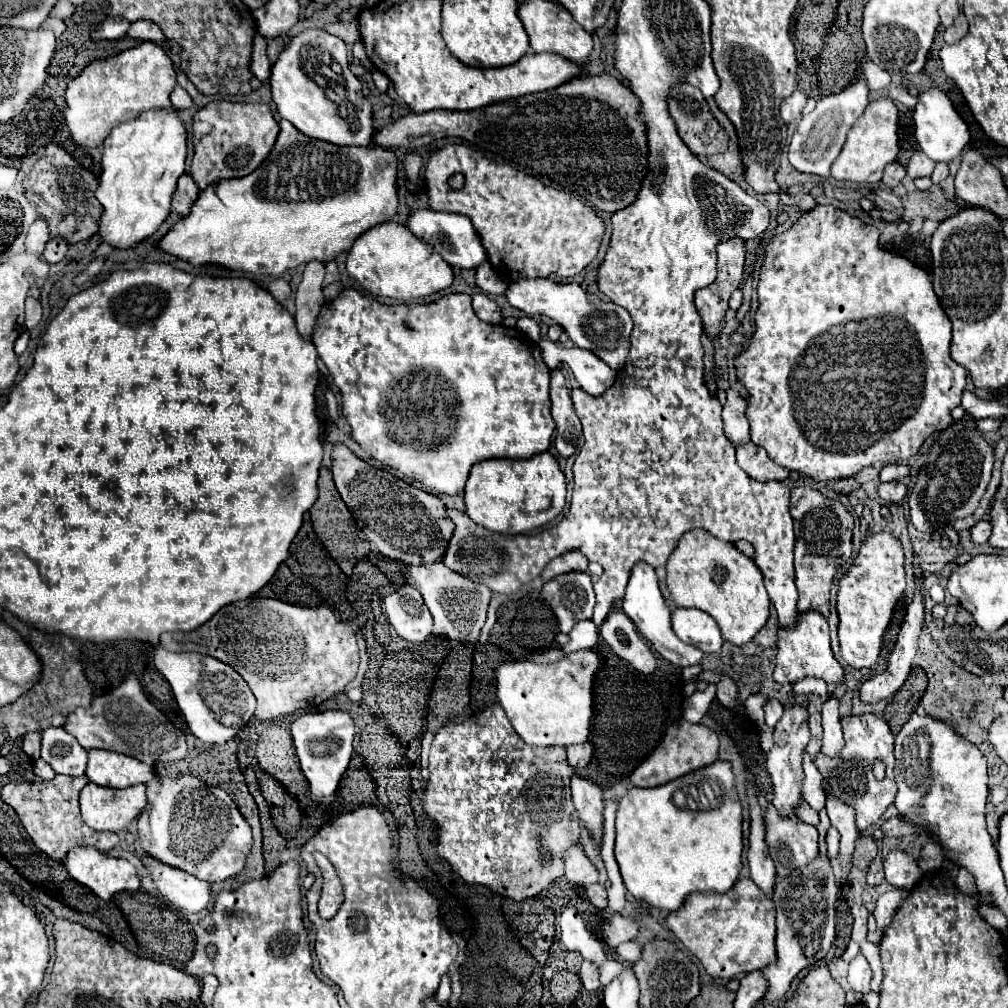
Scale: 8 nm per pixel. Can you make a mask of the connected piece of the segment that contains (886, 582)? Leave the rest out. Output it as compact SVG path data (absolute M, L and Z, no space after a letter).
M888 532L872 534L860 548L858 558L846 572L838 590L838 638L842 658L852 668L872 668L880 656L882 636L892 620L894 606L906 590L904 580L904 552L900 540Z

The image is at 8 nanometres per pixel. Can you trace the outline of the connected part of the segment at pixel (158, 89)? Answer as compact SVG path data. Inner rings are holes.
M142 42L130 50L124 50L112 58L90 62L78 78L68 84L66 90L66 122L72 138L82 146L98 146L110 134L110 130L128 116L154 108L172 108L170 92L176 86L176 72L170 56L154 42Z

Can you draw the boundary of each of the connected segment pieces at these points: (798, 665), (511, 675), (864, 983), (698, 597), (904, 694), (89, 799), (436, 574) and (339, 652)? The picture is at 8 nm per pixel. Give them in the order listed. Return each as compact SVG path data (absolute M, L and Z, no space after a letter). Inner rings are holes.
M818 612L798 616L798 624L790 632L778 632L778 656L774 668L774 680L780 684L794 684L804 678L822 678L826 684L840 686L844 682L844 668L834 658L830 648L828 622Z
M594 650L566 654L552 664L508 662L496 670L496 696L518 736L530 746L584 744L592 720L592 680L600 668ZM524 710L526 714L524 720Z
M858 954L852 962L850 962L850 970L848 970L848 982L854 990L858 992L868 992L870 990L870 980L872 980L872 970L866 964L866 958L862 954Z
M694 528L682 534L666 562L666 588L680 608L700 608L720 626L722 638L732 644L750 642L768 620L770 600L762 572L752 558L744 556L732 542L718 540L706 530Z
M914 666L910 676L906 678L906 684L902 684L902 688L892 696L892 700L884 710L884 720L890 724L890 730L894 734L900 732L902 724L916 710L924 690L926 690L926 674L922 668Z
M88 782L80 792L82 820L92 830L120 832L146 806L146 784L136 784L126 790L112 790Z
M442 562L420 568L408 568L406 580L424 596L424 602L434 618L434 634L444 636L448 640L456 640L464 646L480 642L480 630L486 622L486 610L490 602L490 590L484 584L476 584L466 576L458 576L456 572L448 570Z
M246 598L224 606L216 612L206 624L192 632L170 632L160 636L160 646L170 652L200 652L210 654L226 664L230 664L250 686L252 694L258 700L256 718L270 720L294 710L304 710L308 706L316 706L330 696L344 690L348 682L352 682L358 674L360 656L356 630L366 624L364 616L358 616L354 622L340 622L336 614L326 606L304 607L292 606L274 598Z

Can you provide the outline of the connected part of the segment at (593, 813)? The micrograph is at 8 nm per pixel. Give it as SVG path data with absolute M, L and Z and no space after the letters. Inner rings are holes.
M572 774L572 802L578 810L580 822L584 822L594 840L602 840L602 788L588 778Z

